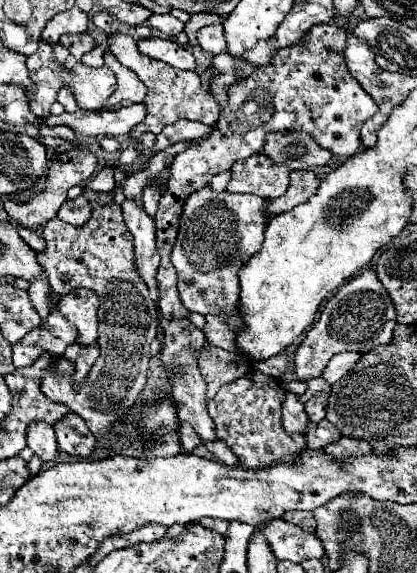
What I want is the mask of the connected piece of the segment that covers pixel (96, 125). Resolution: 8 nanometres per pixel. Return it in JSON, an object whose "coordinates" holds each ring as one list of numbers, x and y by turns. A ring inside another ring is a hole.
{"coordinates":[[133,104,129,108,121,110,97,110,97,112,87,112,87,110,77,110,73,114,63,112,61,116,43,116,41,120,47,126,69,126,81,136,125,136,139,120,145,116,145,106,143,104]]}

